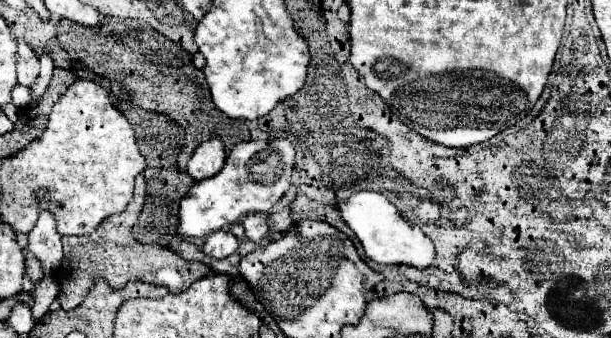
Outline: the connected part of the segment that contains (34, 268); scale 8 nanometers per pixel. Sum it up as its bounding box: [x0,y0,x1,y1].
[25,249,43,283]

